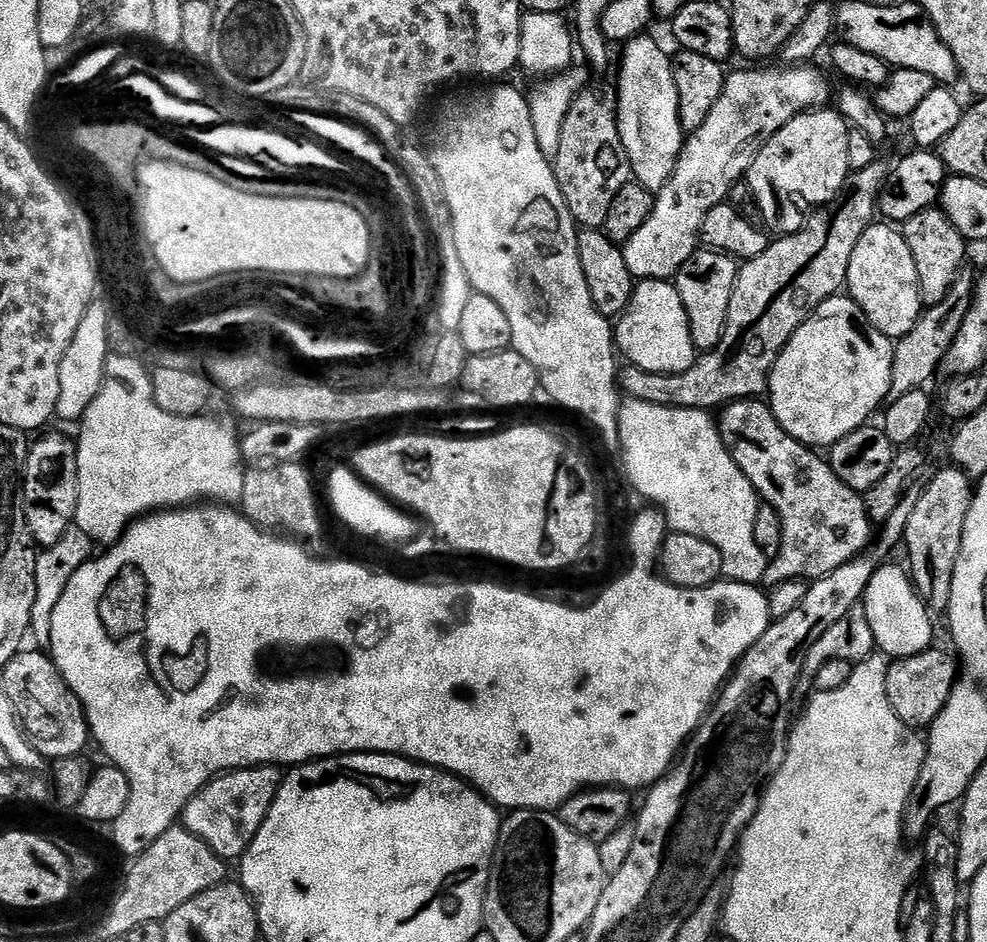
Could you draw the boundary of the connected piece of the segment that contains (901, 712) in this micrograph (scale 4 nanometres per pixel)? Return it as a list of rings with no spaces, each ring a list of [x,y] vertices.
[[[933,646],[924,652],[913,656],[902,656],[889,663],[886,674],[886,694],[890,698],[890,706],[894,710],[894,714],[898,714],[898,718],[902,718],[902,722],[907,728],[927,729],[929,726],[935,725],[938,714],[942,714],[958,679],[958,673],[956,673],[956,668],[958,672],[958,660],[951,651],[949,652],[943,652],[939,646]]]

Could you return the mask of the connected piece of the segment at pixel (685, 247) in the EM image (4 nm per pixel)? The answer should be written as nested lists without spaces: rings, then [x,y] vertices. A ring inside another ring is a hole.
[[[752,66],[749,72],[732,72],[727,73],[724,81],[724,93],[718,98],[718,102],[714,102],[710,115],[706,118],[706,122],[702,122],[702,126],[698,126],[698,130],[687,133],[684,149],[680,152],[680,157],[676,163],[674,174],[668,180],[668,184],[662,191],[655,193],[656,205],[650,214],[650,218],[646,218],[646,223],[642,225],[642,230],[638,230],[638,234],[634,234],[634,238],[630,238],[622,245],[624,249],[624,257],[626,258],[626,266],[630,266],[630,274],[635,276],[637,281],[642,280],[667,280],[671,281],[682,270],[682,266],[688,261],[693,254],[701,247],[700,231],[702,230],[702,222],[706,222],[706,214],[710,214],[710,210],[714,206],[725,203],[728,200],[730,190],[735,184],[741,183],[747,177],[750,166],[754,162],[754,158],[758,158],[758,154],[762,150],[762,146],[766,146],[766,142],[770,142],[770,138],[778,130],[782,130],[782,126],[786,126],[786,122],[790,122],[795,116],[802,115],[803,112],[815,109],[817,106],[824,106],[830,100],[830,92],[828,96],[828,80],[819,72],[818,69],[812,68],[816,66],[779,66],[780,68],[764,68],[768,66]]]

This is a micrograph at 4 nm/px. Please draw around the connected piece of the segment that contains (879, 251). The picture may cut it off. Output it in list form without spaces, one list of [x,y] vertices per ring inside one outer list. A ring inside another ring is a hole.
[[[874,222],[868,227],[866,234],[858,238],[858,246],[854,246],[854,254],[850,257],[846,292],[862,310],[862,314],[866,314],[868,321],[894,342],[914,330],[926,311],[926,305],[918,282],[918,266],[914,264],[914,254],[910,254],[910,246],[906,246],[906,238],[899,227],[888,222]]]

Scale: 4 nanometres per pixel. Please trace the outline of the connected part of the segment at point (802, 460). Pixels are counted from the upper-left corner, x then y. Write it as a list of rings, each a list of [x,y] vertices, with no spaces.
[[[763,399],[725,404],[718,427],[734,462],[756,487],[761,501],[774,506],[784,527],[780,551],[769,559],[763,579],[769,589],[791,580],[821,580],[868,551],[874,540],[874,525],[865,497],[846,486],[819,451],[786,434]]]

